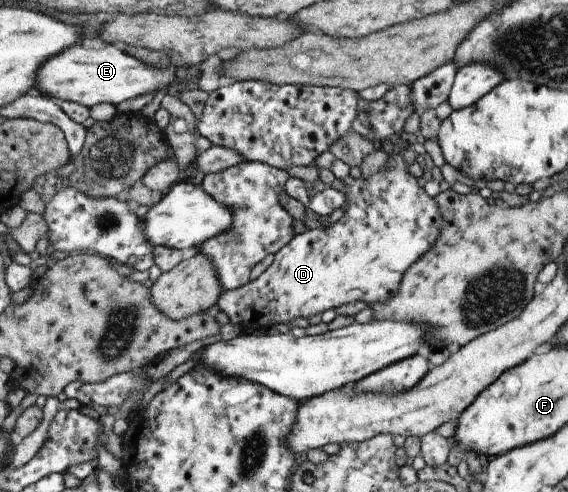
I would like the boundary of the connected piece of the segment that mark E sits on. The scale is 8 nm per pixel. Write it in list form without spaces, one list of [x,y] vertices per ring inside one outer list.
[[[76,44],[38,66],[34,92],[53,98],[58,103],[68,100],[89,108],[101,103],[116,106],[126,99],[159,91],[177,81],[184,81],[188,88],[196,87],[200,76],[201,71],[196,70],[195,66],[176,68],[170,63],[165,68],[158,68],[146,65],[126,52],[118,50],[114,44],[104,45],[100,49],[86,49],[82,44]]]

